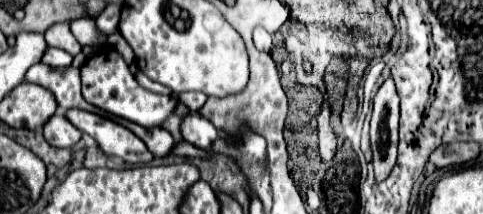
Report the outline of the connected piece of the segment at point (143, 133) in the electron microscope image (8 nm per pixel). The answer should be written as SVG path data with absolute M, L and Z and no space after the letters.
M120 119L120 123L122 123L126 129L130 129L134 135L138 135L156 157L168 157L168 155L170 155L170 151L172 151L172 147L174 147L174 139L172 139L172 135L170 135L166 129L162 129L162 127L146 129L146 127L128 123L126 119Z

